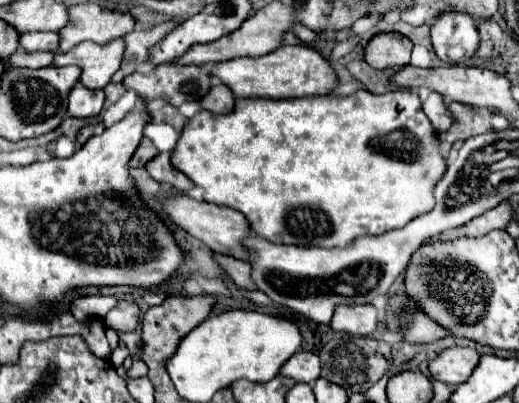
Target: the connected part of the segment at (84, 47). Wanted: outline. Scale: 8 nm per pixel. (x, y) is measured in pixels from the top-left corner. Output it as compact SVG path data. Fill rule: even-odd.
M114 39L104 45L96 45L92 41L80 43L68 53L56 53L56 67L62 65L78 65L82 69L80 83L88 89L104 89L112 75L120 69L124 55L124 39Z

